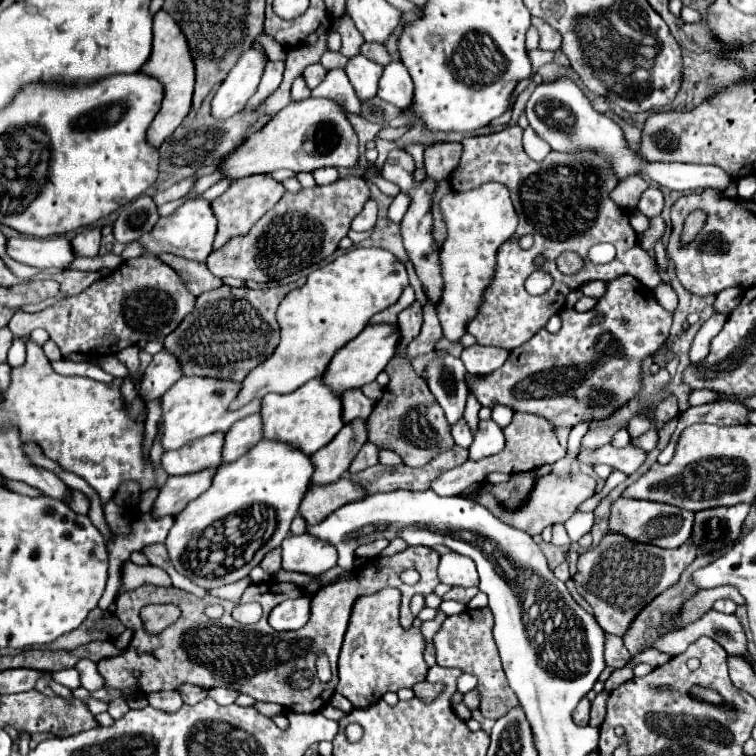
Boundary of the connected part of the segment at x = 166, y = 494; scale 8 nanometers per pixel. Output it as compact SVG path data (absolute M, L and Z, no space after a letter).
M216 468L194 472L190 476L170 476L160 490L156 502L154 502L154 516L166 516L166 514L178 514L190 500L206 492L210 488L210 480L214 478Z

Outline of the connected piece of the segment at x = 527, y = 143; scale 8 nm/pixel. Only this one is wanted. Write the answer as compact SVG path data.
M528 126L526 130L524 130L524 150L526 150L526 154L530 156L530 158L534 158L534 160L544 160L544 156L552 150L542 138L538 138L538 134Z

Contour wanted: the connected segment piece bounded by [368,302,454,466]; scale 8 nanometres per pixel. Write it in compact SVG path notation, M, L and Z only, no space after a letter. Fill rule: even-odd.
M414 302L412 306L402 310L398 314L398 324L402 326L402 332L406 332L406 338L404 338L404 346L398 346L398 356L394 356L394 360L388 364L386 374L390 376L390 382L386 386L386 392L384 392L382 400L376 402L376 406L368 418L370 420L368 422L370 442L376 444L378 448L396 452L402 458L402 462L408 466L424 466L436 454L454 446L454 440L450 434L450 424L448 424L440 404L428 390L422 376L418 376L414 372L414 368L410 364L410 356L406 356L406 348L408 348L410 340L414 340L418 336L422 327L420 302Z

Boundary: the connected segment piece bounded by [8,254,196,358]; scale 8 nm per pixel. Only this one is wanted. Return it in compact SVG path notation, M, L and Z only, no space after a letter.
M142 254L138 258L122 262L120 268L116 268L108 276L100 278L96 284L92 284L90 288L86 288L86 292L82 292L78 296L58 300L54 306L48 306L36 314L26 314L26 312L18 310L14 314L14 318L10 320L8 328L18 338L28 336L34 328L48 330L50 338L58 344L62 358L68 358L74 352L86 354L86 356L114 356L120 350L138 344L140 340L150 342L150 340L166 338L166 334L174 332L174 328L178 328L178 324L186 318L186 314L190 314L194 310L194 300L196 300L196 296L192 296L188 292L188 288L184 286L184 280L178 276L178 272L174 272L158 256Z

